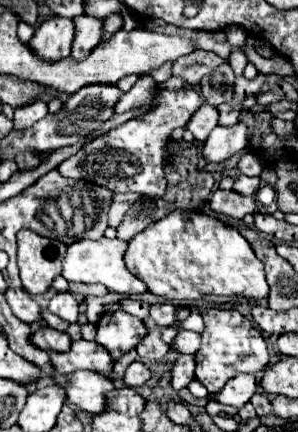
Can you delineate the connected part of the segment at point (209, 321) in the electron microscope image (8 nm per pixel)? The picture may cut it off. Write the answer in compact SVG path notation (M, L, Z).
M224 308L202 310L202 318L204 318L202 346L194 356L196 356L196 380L200 380L208 388L208 392L218 392L236 374L242 372L254 374L268 364L270 360L268 348L250 318L242 316L238 310L224 310Z

